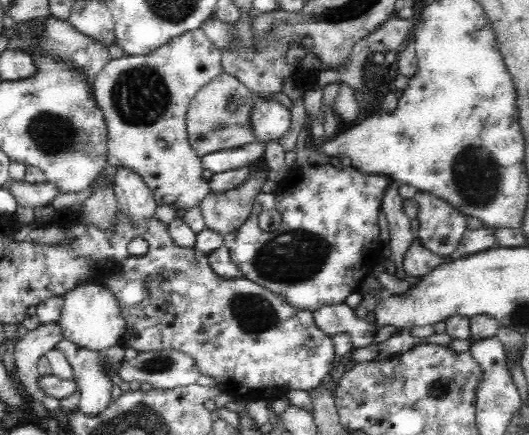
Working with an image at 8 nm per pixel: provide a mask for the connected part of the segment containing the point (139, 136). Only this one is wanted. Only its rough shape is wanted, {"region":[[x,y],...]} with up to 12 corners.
{"region":[[200,27],[93,83],[108,165],[181,214],[209,193],[186,109],[221,75]]}

